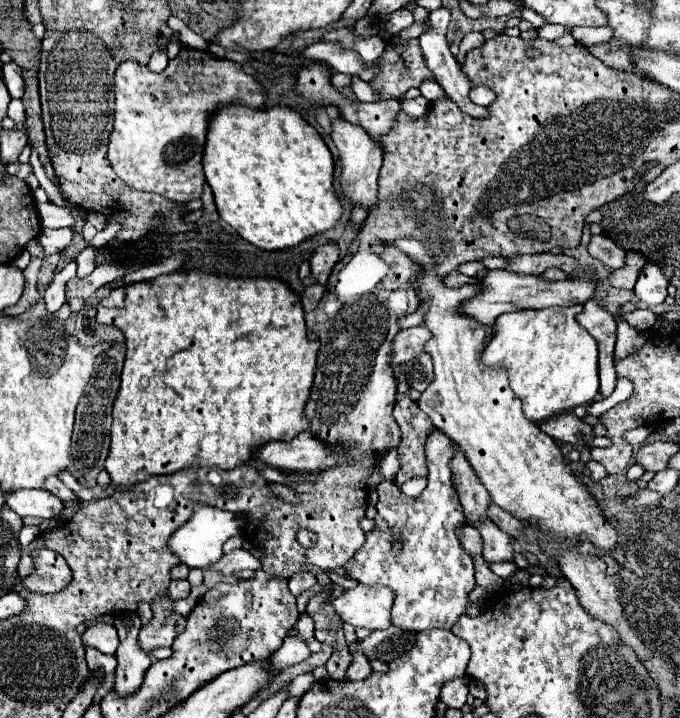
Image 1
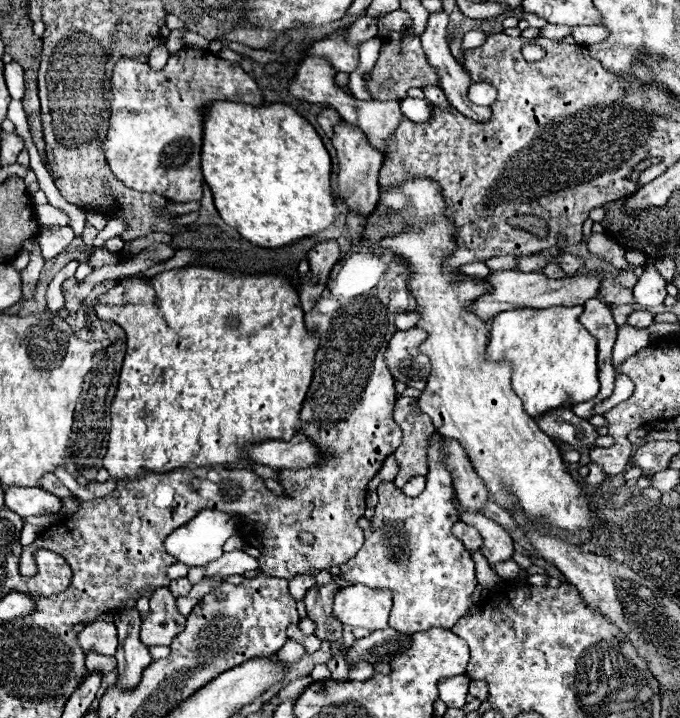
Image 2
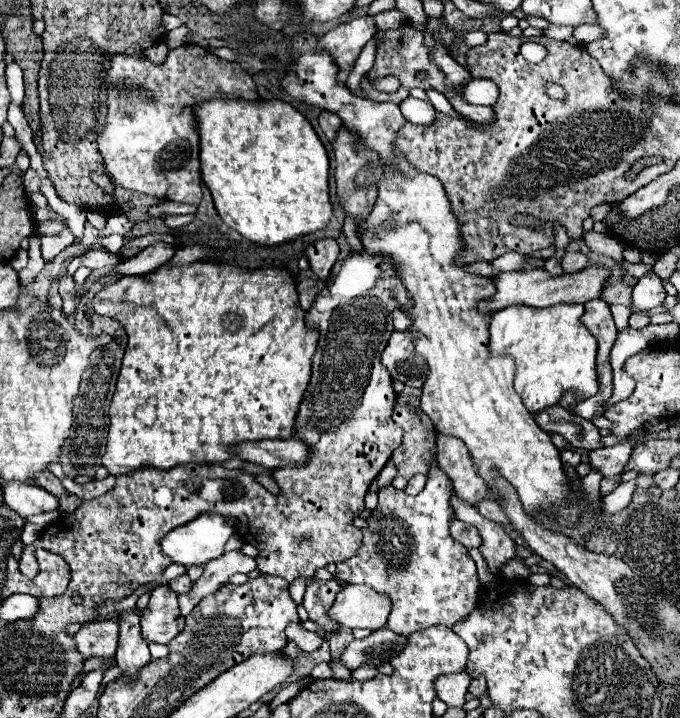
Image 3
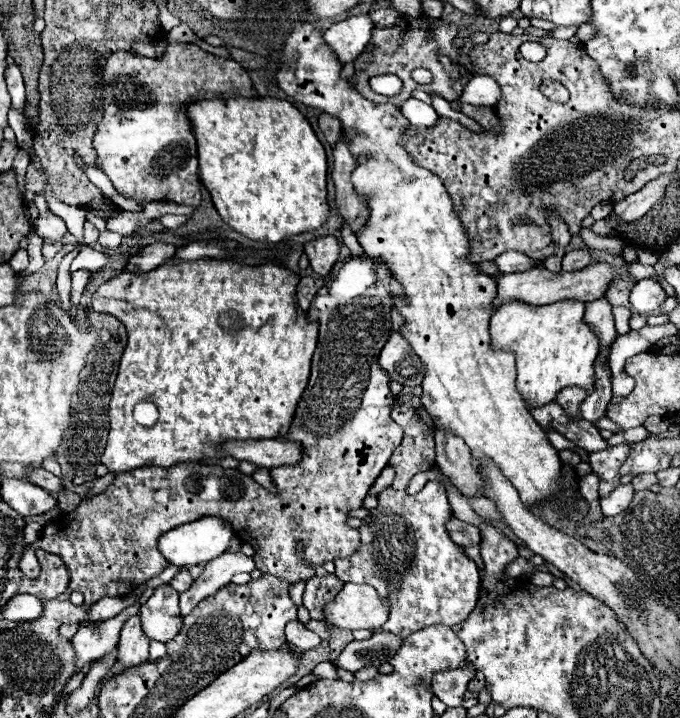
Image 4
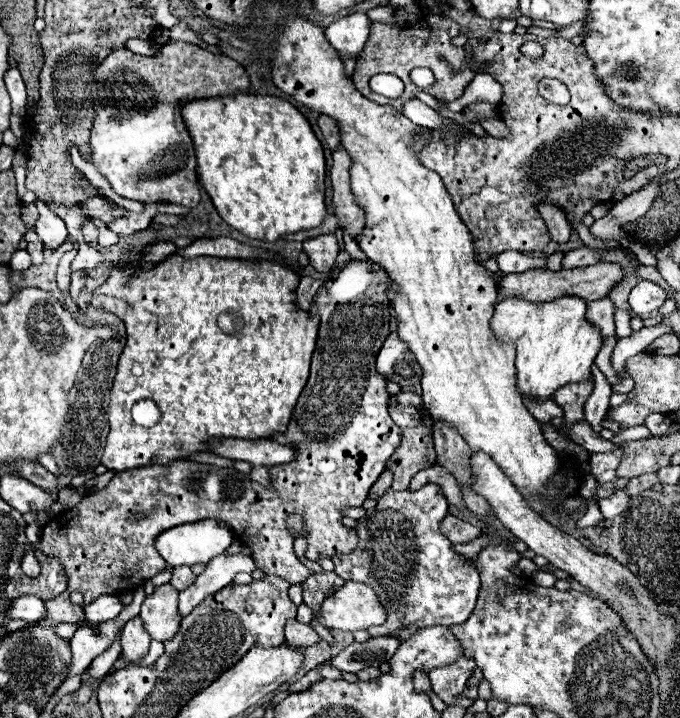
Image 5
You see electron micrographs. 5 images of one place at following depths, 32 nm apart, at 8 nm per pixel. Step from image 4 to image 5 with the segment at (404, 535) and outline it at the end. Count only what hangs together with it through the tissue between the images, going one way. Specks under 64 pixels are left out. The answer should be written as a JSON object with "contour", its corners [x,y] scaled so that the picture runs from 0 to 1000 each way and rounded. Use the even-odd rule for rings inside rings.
{"contour":[[[624,674],[618,682],[597,688],[582,682],[568,682],[565,691],[556,694],[556,702],[538,713],[535,721],[524,730],[526,744],[526,760],[515,772],[494,772],[488,774],[491,797],[500,799],[506,808],[524,808],[535,811],[550,819],[556,836],[562,838],[568,850],[568,866],[559,872],[544,872],[538,880],[544,889],[576,883],[588,894],[600,891],[606,883],[632,875],[632,872],[665,872],[682,866],[700,841],[706,805],[697,794],[697,788],[688,788],[682,783],[682,774],[671,772],[665,766],[665,755],[650,749],[647,744],[647,724],[659,716],[659,699],[641,674]]]}

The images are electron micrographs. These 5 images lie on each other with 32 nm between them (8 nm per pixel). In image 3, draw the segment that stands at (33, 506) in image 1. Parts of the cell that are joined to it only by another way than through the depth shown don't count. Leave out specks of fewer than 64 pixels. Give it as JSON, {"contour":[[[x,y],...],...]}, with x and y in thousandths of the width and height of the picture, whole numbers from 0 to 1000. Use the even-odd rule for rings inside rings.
{"contour":[[[9,671],[6,680],[6,702],[24,710],[32,721],[85,710],[85,694],[71,688],[65,680],[35,674],[35,671]]]}

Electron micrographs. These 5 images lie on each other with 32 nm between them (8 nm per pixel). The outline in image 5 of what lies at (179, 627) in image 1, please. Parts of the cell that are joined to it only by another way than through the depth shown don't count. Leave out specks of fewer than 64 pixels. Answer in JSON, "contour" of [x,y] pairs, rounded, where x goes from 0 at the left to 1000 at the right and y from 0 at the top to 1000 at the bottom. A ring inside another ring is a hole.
{"contour":[[[253,813],[229,816],[226,825],[212,836],[206,858],[212,861],[215,877],[224,886],[224,891],[238,894],[244,889],[256,889],[268,864],[259,855],[259,844],[262,844],[262,822]]]}

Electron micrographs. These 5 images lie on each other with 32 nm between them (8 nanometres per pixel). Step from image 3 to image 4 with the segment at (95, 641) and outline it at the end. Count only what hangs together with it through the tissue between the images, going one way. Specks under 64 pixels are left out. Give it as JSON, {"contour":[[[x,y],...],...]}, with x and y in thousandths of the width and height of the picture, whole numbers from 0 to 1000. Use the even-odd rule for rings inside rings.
{"contour":[[[200,830],[200,838],[191,847],[182,847],[179,855],[159,866],[147,869],[124,869],[118,877],[106,886],[106,900],[112,911],[112,936],[118,936],[129,922],[159,911],[174,897],[174,883],[188,864],[188,858],[200,858],[206,852],[206,830]]]}

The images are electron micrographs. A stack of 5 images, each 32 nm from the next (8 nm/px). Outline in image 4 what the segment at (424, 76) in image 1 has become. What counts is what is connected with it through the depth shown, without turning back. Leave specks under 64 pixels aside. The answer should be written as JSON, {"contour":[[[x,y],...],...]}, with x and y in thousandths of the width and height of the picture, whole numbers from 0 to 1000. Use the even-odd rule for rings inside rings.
{"contour":[[[588,19],[585,33],[576,36],[576,39],[550,36],[547,53],[544,53],[544,58],[541,58],[541,81],[544,81],[544,86],[541,86],[541,92],[524,106],[524,125],[526,125],[535,136],[541,136],[541,139],[547,139],[547,142],[556,142],[556,145],[579,145],[582,150],[588,150],[600,136],[606,136],[606,128],[615,125],[615,123],[624,125],[624,128],[632,128],[632,131],[644,131],[644,134],[650,134],[650,136],[659,139],[659,142],[676,136],[682,120],[685,120],[685,117],[691,114],[691,109],[694,109],[694,100],[685,100],[685,103],[676,106],[676,109],[662,109],[659,100],[653,97],[653,92],[644,86],[647,78],[656,78],[656,81],[662,81],[662,86],[665,86],[668,92],[682,95],[682,89],[676,89],[679,70],[665,61],[665,56],[668,56],[671,50],[674,50],[671,33],[662,33],[662,31],[650,28],[650,25],[635,25],[635,22],[606,25],[606,22],[600,22],[600,19]],[[609,95],[629,95],[629,97],[638,103],[635,117],[629,117],[629,120],[612,117],[612,114],[603,109],[603,103],[606,103]],[[556,103],[582,103],[582,106],[594,114],[591,128],[588,128],[585,134],[576,134],[576,136],[574,136],[574,134],[559,134],[559,131],[547,128],[547,123],[541,120],[541,111],[544,111],[547,106],[556,106]]]}

